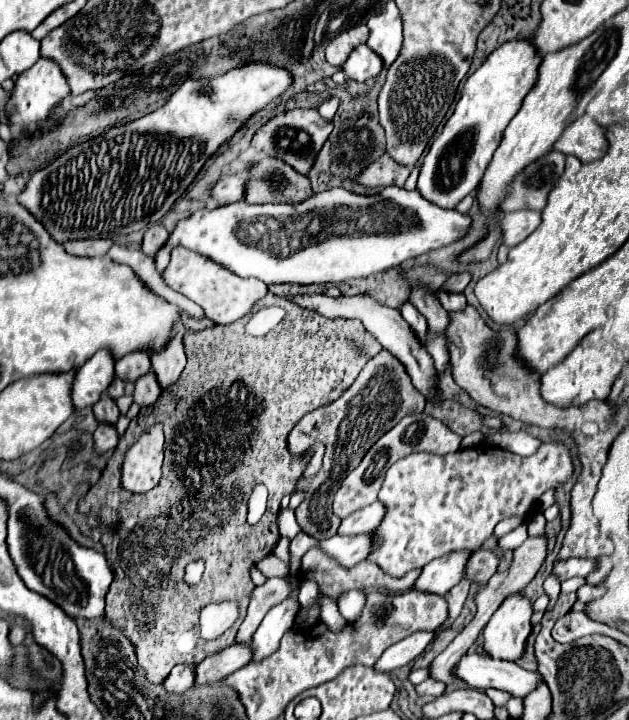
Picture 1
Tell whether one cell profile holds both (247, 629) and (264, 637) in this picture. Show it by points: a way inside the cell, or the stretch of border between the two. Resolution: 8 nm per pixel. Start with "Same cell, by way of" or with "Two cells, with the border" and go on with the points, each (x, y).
Two cells, with the border (250, 644), (256, 629), (261, 625), (267, 612), (290, 596), (291, 585), (286, 578)

